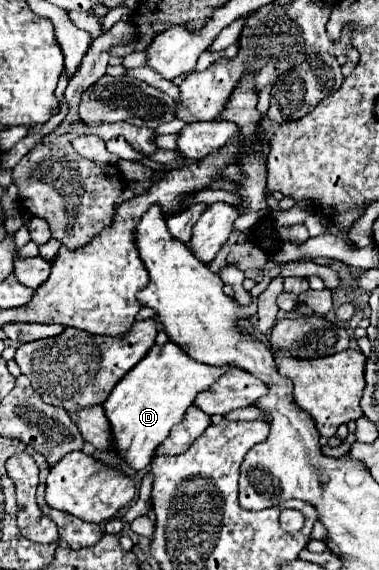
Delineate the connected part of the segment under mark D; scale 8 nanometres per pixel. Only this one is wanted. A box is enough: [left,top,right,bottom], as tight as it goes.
[102,342,232,472]

